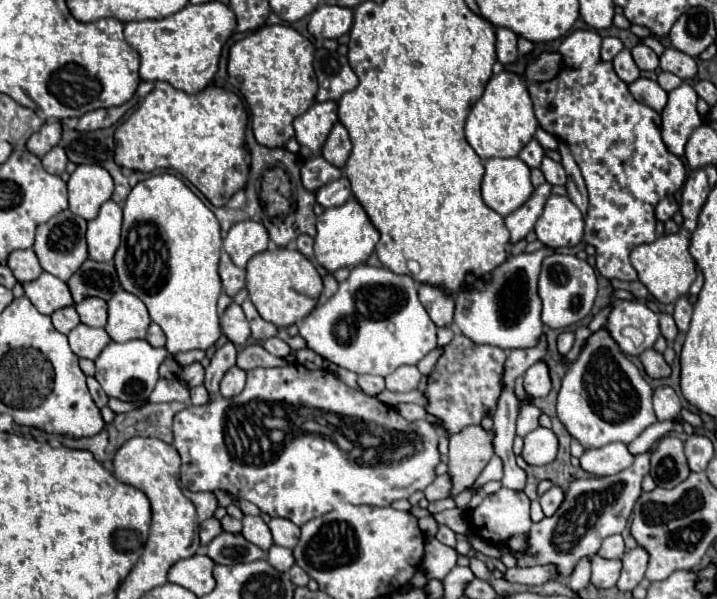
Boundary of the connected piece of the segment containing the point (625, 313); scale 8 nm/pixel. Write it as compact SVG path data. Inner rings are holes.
M611 300L611 312L605 322L605 330L611 334L611 338L619 344L619 348L629 356L639 356L641 350L647 350L655 344L659 336L659 318L655 312L651 312L645 304L631 302L631 300Z

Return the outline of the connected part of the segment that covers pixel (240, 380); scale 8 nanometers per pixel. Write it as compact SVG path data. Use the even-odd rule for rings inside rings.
M233 366L221 380L221 396L231 398L231 396L239 394L243 390L245 382L247 382L245 370L239 370L239 366Z

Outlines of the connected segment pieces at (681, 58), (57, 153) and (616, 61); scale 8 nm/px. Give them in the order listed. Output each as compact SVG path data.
M665 48L661 54L661 70L679 76L681 80L689 80L697 74L697 62L689 54L683 54L675 48Z
M55 146L51 148L43 158L43 168L49 172L49 174L63 174L65 172L65 166L67 166L67 156L65 156L65 150L61 146Z
M623 48L623 50L613 58L613 66L615 66L617 76L619 76L623 82L627 82L627 84L631 84L633 80L639 78L639 68L637 68L637 64L633 62L633 56L631 56L631 52L629 52L627 48Z

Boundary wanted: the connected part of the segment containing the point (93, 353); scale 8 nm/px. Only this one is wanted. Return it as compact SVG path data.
M79 324L69 332L69 346L79 358L95 360L109 342L111 338L103 328L89 328L85 324Z

